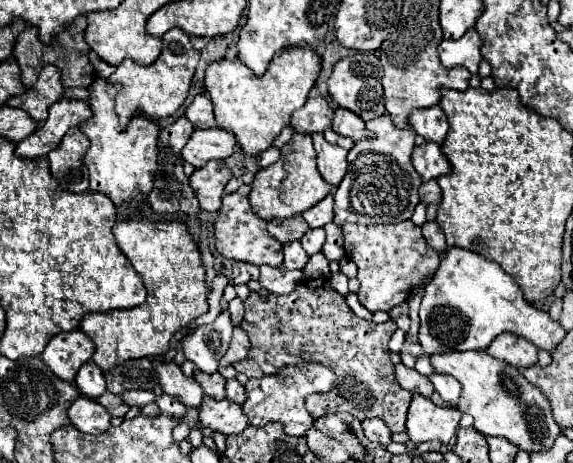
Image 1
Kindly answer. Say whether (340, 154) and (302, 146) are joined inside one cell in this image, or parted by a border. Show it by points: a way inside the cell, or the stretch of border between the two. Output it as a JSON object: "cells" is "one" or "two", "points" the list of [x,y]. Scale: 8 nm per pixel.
{"cells":"two","points":[[310,133],[315,151],[317,152],[318,170],[322,178],[326,179],[326,182],[337,187]]}

